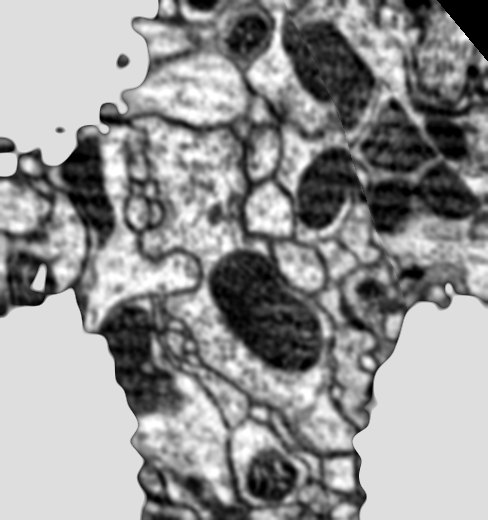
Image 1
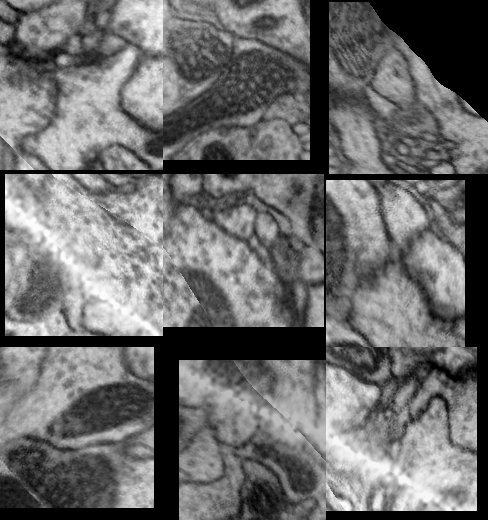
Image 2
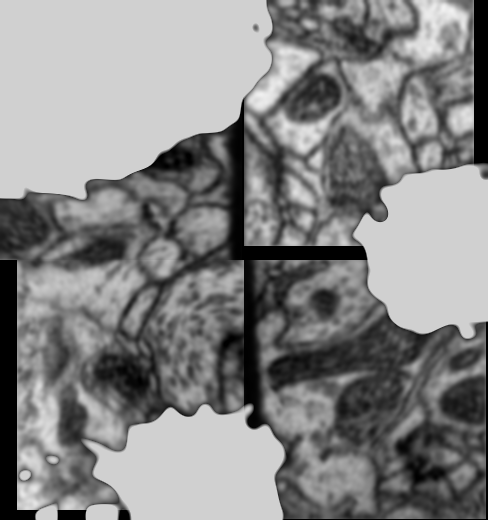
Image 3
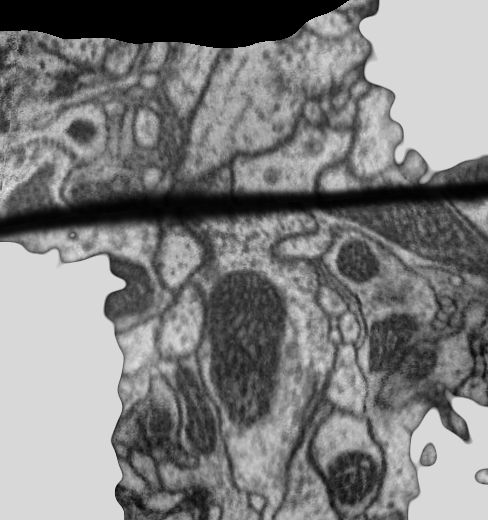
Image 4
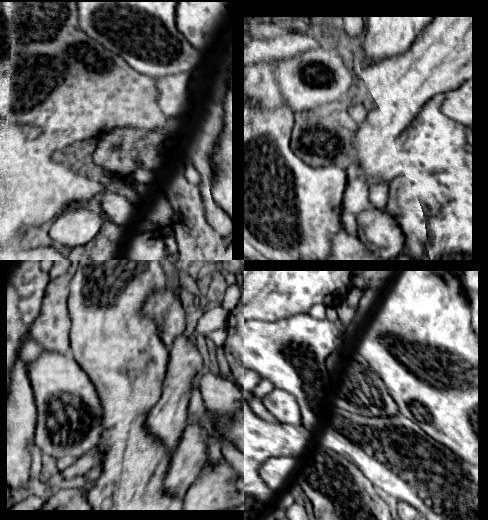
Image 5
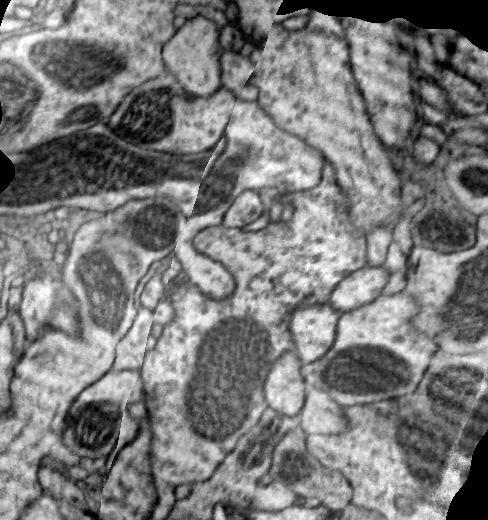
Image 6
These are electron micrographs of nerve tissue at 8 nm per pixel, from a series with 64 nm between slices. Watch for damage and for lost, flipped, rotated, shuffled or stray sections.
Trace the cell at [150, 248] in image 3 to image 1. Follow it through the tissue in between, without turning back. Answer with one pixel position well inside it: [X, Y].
[266, 211]

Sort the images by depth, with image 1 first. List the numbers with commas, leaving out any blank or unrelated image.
1, 5, 6, 4, 2, 3

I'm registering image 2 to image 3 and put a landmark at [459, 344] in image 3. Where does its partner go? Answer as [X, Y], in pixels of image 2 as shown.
[271, 40]

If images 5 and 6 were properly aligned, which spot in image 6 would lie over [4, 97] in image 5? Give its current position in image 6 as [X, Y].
[446, 482]

